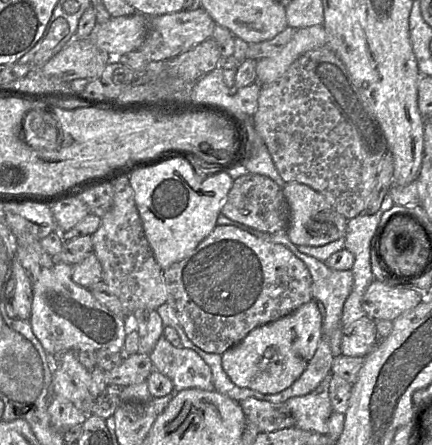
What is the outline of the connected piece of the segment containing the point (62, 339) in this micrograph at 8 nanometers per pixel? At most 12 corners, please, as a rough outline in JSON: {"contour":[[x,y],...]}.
{"contour":[[41,269],[30,323],[49,356],[123,350],[124,320],[72,280]]}

